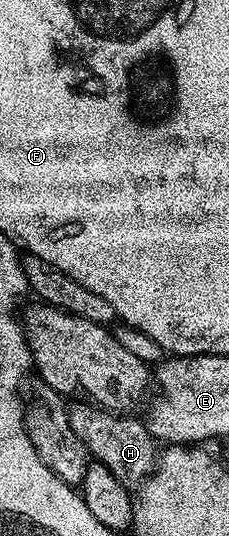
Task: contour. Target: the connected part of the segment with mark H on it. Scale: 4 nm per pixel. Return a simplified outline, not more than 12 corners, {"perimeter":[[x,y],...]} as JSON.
{"perimeter":[[90,403],[67,410],[88,453],[128,486],[157,467],[142,419]]}

